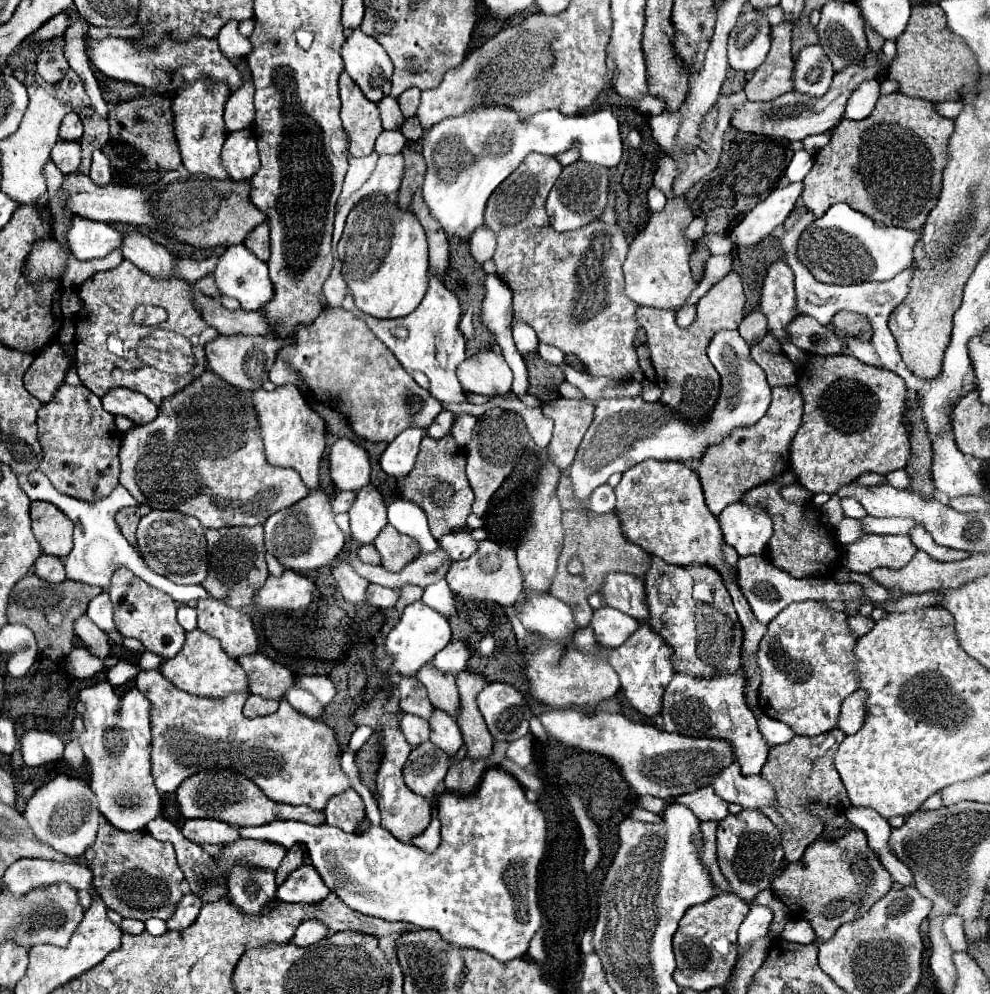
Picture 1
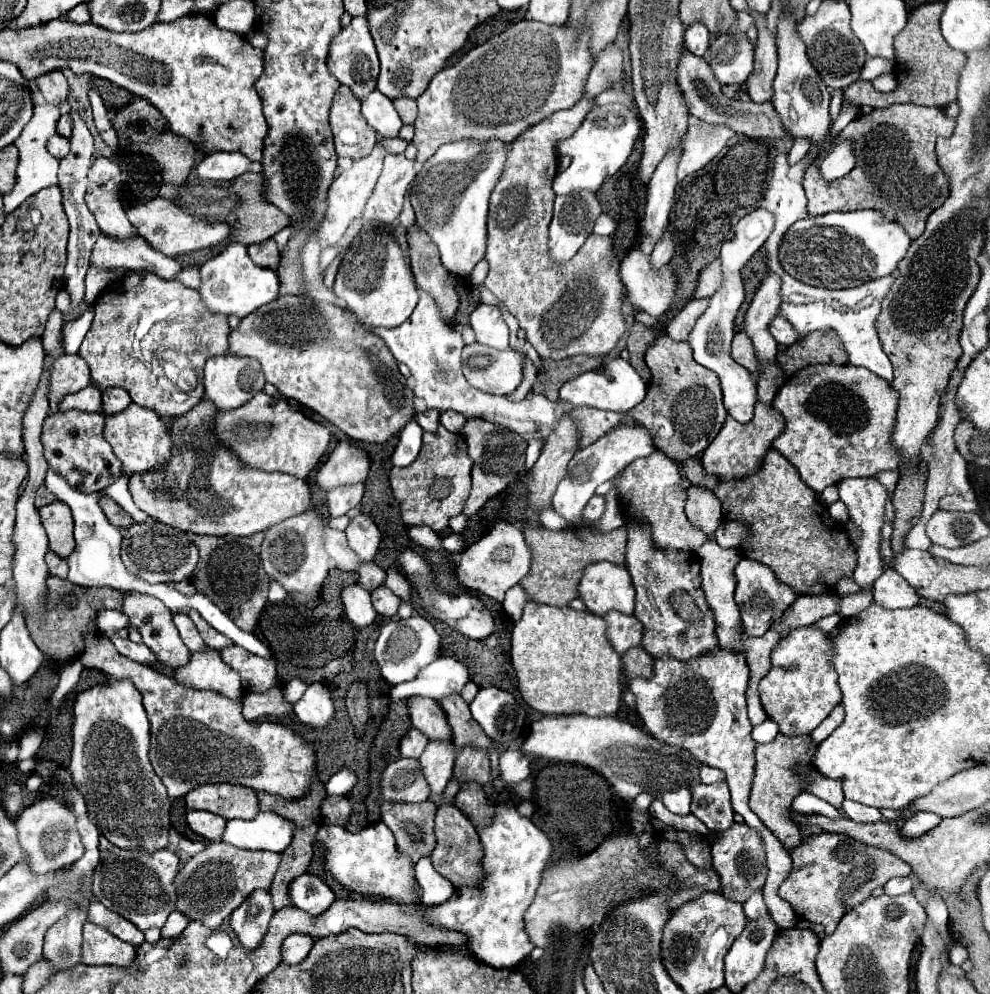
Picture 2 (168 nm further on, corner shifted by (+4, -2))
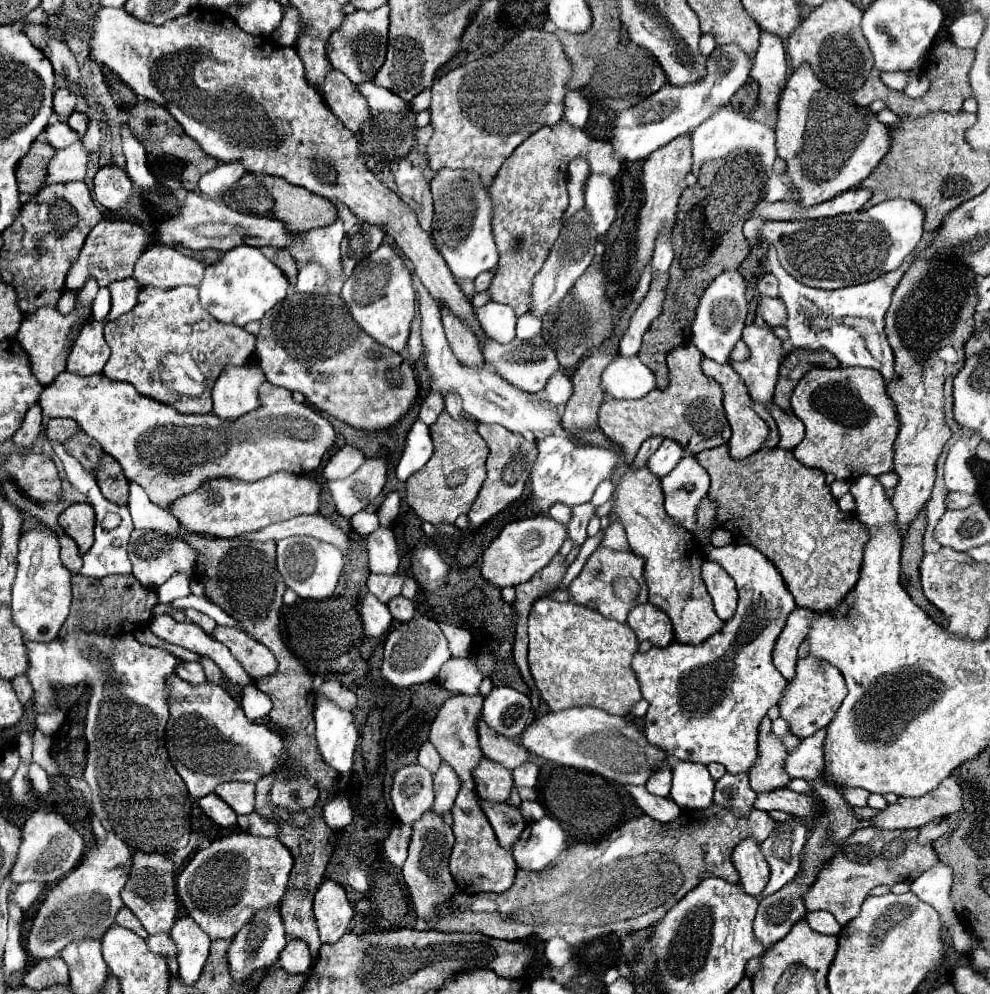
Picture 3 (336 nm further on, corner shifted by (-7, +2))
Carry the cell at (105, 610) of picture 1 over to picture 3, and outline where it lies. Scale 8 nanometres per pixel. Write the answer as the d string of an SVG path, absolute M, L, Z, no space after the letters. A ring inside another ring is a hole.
M179 661L175 667L175 675L179 675L185 681L191 681L191 683L205 683L207 681L201 665L191 663L191 661Z

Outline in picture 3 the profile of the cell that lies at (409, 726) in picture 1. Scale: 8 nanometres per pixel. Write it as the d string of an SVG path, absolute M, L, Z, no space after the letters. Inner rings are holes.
M429 741L423 743L421 749L419 749L419 763L421 763L423 767L427 767L431 773L435 773L437 767L439 767L439 763L441 763L441 757L439 757L437 749L435 749Z

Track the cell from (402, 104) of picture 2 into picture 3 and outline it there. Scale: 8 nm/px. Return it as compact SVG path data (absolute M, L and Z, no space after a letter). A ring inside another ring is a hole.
M425 89L425 91L419 93L417 97L413 97L413 101L411 101L411 109L413 109L413 113L419 113L419 111L429 109L429 103L431 103L431 91Z

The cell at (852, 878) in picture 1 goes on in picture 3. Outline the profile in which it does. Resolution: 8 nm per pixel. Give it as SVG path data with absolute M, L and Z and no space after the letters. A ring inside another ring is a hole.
M877 827L855 829L835 855L819 869L815 883L803 893L807 911L829 911L841 925L847 925L861 909L869 891L877 885L895 885L905 879L917 879L923 871L937 863L931 847L917 845L915 829L881 831Z

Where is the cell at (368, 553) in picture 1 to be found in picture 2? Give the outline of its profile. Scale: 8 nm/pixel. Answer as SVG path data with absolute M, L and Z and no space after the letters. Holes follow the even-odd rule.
M366 563L360 565L358 569L358 583L366 587L366 591L374 591L378 587L382 587L386 581L386 571L380 569L376 563Z

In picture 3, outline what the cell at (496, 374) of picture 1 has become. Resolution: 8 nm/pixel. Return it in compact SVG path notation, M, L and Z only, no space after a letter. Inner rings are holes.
M537 335L533 339L527 339L527 341L513 339L507 345L501 345L501 343L493 341L493 339L485 339L481 351L483 351L485 365L491 365L495 369L495 373L503 381L507 381L509 385L513 385L513 387L517 387L521 391L527 391L527 393L543 391L547 379L551 377L551 373L559 369L559 363L555 359L555 351L543 341L541 335Z

